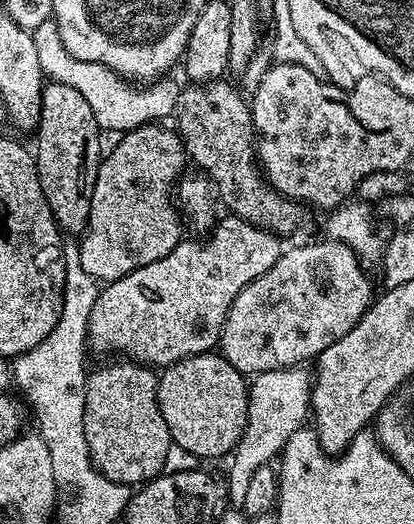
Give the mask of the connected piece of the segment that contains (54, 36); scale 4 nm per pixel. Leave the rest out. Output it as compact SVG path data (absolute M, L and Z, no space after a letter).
M54 19L41 23L41 27L33 30L31 38L33 43L37 43L37 63L41 63L44 78L47 81L65 83L68 87L77 87L77 92L89 99L91 106L97 111L100 130L112 129L115 135L119 135L124 131L138 129L141 125L166 122L166 117L178 110L181 89L167 81L171 79L156 80L150 87L132 87L104 65L69 55L69 51L65 51L65 43L61 43L61 35Z

